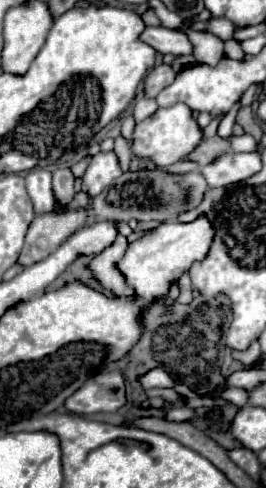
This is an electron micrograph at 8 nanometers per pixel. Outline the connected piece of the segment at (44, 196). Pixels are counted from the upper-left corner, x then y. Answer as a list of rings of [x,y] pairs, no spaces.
[[[34,169],[26,175],[26,189],[34,203],[34,213],[52,213],[56,207],[54,195],[52,195],[52,173],[44,169]]]

